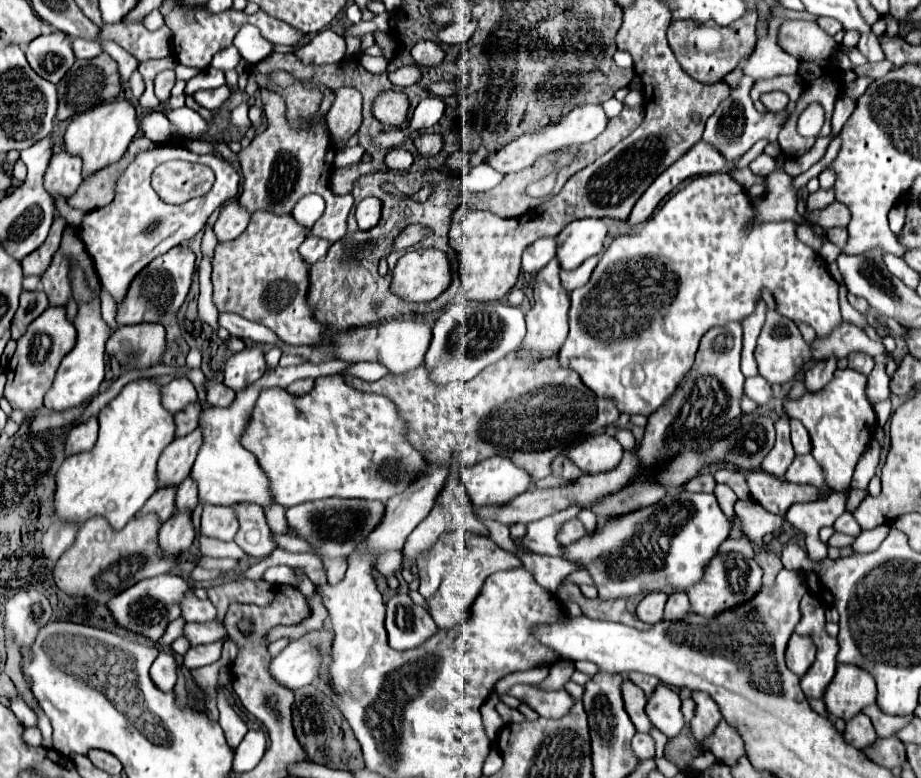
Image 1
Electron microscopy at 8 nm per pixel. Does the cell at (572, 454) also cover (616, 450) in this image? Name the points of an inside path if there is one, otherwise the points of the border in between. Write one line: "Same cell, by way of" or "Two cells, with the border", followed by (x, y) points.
Same cell, by way of (594, 453)

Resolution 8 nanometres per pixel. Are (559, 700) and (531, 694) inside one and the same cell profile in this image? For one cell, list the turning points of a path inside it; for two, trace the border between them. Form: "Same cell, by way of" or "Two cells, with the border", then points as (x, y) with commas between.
Same cell, by way of (546, 696)

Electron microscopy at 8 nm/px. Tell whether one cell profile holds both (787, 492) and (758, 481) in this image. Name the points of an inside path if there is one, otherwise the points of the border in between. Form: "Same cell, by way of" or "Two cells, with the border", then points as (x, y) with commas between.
Same cell, by way of (770, 490)

